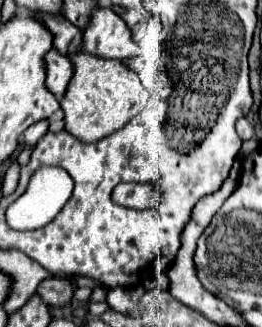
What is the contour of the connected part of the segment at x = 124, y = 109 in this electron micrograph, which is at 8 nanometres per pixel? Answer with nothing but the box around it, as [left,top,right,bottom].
[61,53,149,141]

